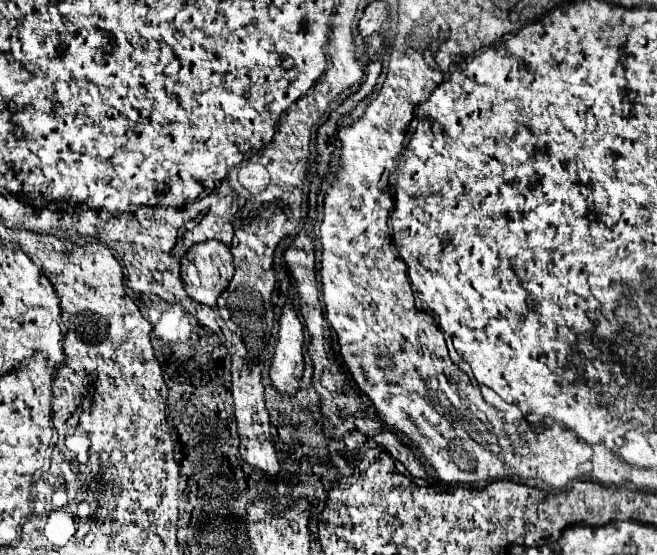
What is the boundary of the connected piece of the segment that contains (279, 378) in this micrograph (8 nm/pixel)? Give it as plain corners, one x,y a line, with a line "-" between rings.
292,298
282,306
280,330
270,366
270,380
278,394
294,396
304,370
304,326
296,314

